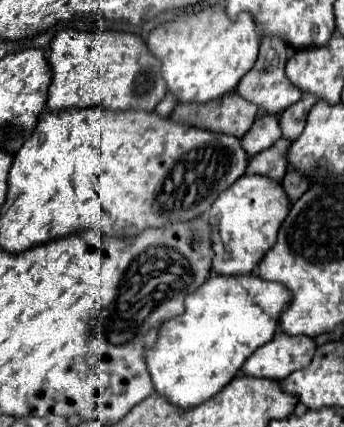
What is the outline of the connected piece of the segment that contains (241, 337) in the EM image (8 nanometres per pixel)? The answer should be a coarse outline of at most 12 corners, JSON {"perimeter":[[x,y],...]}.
{"perimeter":[[208,276],[144,352],[154,392],[206,402],[272,340],[290,292]]}

